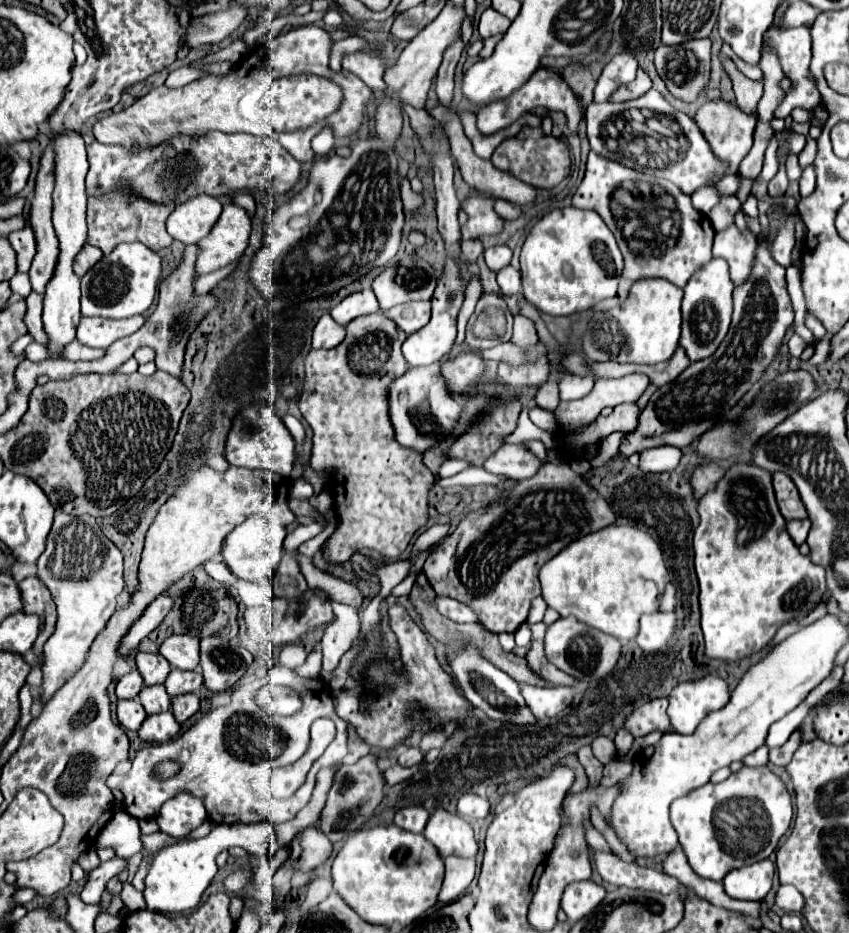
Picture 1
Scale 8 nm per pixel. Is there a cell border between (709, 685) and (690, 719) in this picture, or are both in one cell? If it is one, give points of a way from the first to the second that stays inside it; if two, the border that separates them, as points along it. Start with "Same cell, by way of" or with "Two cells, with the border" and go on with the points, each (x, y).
Same cell, by way of (692, 701)

